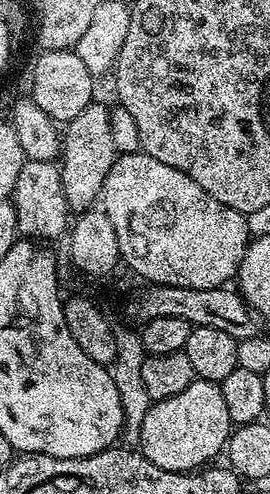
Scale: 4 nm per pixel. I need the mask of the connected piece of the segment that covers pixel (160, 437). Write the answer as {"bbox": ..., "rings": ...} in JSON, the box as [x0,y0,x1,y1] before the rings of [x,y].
{"bbox":[139,378,230,473],"rings":[[[196,378],[187,389],[175,393],[175,397],[151,403],[143,418],[139,450],[151,465],[159,465],[159,469],[192,473],[212,464],[216,460],[213,458],[224,452],[230,430],[221,385]]]}

